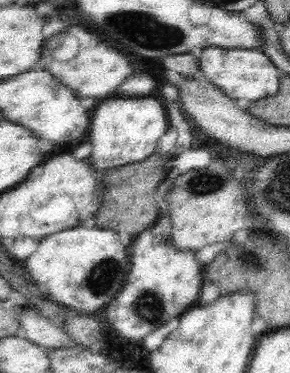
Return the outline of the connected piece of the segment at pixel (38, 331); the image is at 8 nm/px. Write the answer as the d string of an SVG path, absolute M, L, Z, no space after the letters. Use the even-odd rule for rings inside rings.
M26 312L18 314L18 324L24 332L24 340L42 348L42 350L58 350L58 348L74 348L68 334L62 330L62 326L48 324L40 314L28 316Z

